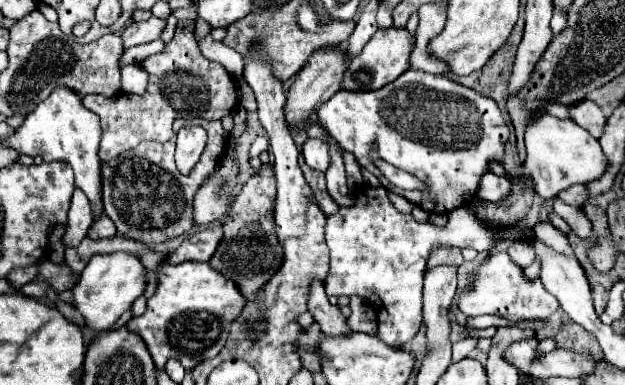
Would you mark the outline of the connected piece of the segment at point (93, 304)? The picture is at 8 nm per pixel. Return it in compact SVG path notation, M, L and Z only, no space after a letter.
M128 252L94 254L72 288L74 294L72 306L84 316L84 322L90 330L104 332L112 328L126 310L130 310L132 302L138 296L142 296L144 286L146 286L146 272L134 254Z

